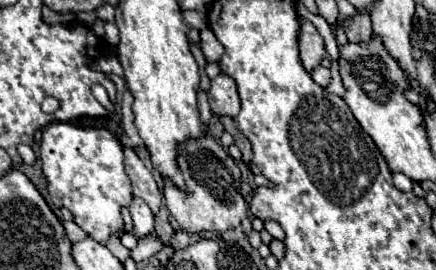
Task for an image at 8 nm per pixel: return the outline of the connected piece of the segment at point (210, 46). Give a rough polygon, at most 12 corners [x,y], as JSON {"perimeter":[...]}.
{"perimeter":[[209,28],[199,32],[199,46],[209,62],[217,62],[223,46]]}

